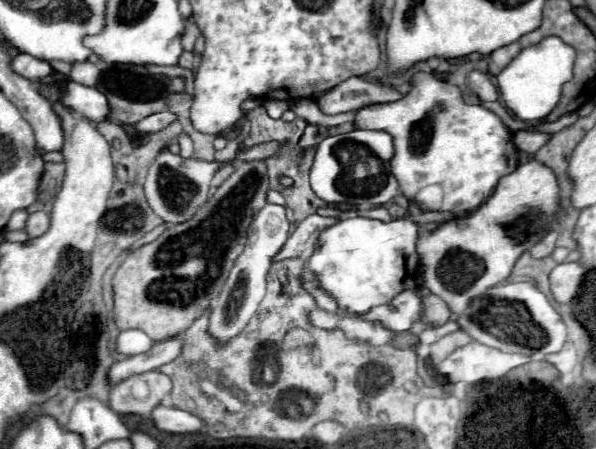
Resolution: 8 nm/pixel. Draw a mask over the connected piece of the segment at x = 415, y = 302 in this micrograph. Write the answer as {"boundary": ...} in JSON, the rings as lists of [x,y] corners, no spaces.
{"boundary":[[[406,289],[406,291],[398,293],[386,305],[372,307],[370,311],[366,311],[362,315],[358,315],[358,313],[352,313],[352,315],[366,319],[366,321],[378,321],[388,331],[400,333],[400,331],[408,331],[414,321],[422,319],[422,303],[420,303],[420,295],[416,291]]]}

